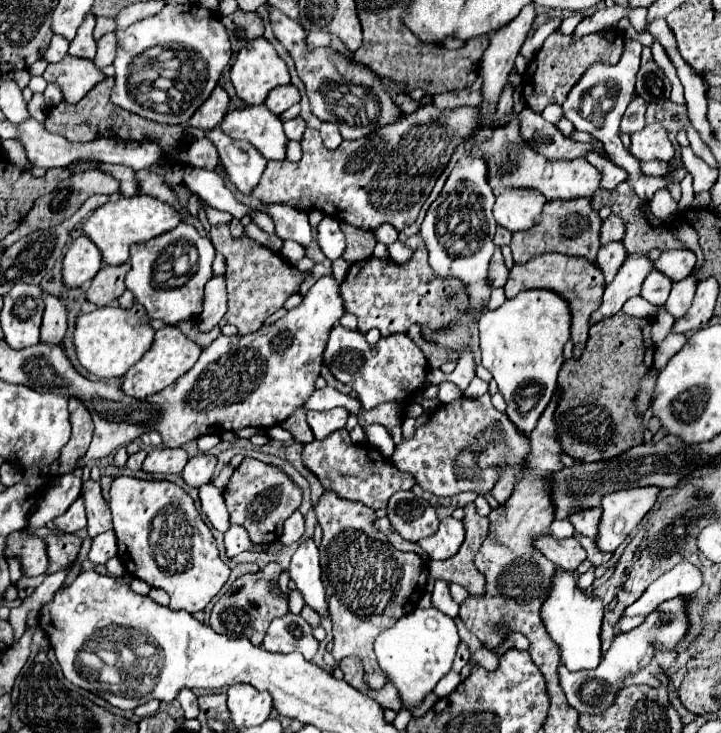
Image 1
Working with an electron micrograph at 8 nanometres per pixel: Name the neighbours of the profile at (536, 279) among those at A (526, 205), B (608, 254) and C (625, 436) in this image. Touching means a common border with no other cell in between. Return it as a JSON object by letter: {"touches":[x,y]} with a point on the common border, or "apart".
{"A":"apart","B":{"touches":[601,271]},"C":{"touches":[585,343]}}

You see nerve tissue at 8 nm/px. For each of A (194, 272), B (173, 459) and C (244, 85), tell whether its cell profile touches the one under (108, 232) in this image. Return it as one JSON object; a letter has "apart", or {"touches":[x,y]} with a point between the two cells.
{"A":{"touches":[149,239]},"B":"apart","C":"apart"}

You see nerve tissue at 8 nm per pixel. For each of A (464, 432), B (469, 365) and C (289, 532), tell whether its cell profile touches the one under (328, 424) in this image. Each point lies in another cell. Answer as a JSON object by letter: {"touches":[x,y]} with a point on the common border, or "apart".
{"A":"apart","B":"apart","C":"apart"}

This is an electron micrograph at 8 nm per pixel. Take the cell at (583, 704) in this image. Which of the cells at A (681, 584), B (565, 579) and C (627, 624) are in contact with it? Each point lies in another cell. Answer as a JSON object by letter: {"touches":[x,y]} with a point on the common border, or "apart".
{"A":{"touches":[666,600]},"B":{"touches":[581,669]},"C":{"touches":[633,627]}}

